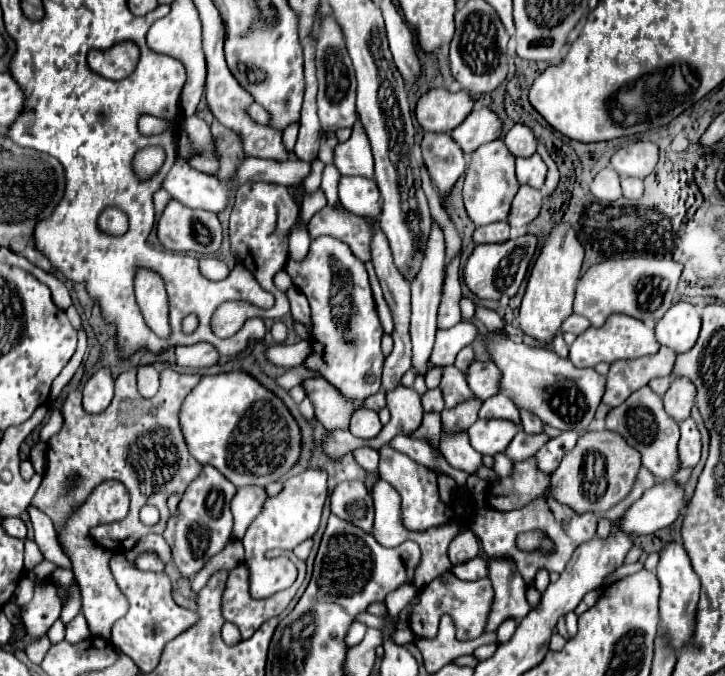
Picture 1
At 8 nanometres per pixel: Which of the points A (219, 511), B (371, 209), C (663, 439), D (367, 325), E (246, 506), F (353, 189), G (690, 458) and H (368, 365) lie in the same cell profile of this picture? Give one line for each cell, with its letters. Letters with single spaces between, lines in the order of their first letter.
A
B F
C
D H
E
G

